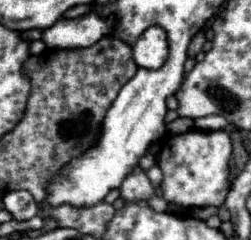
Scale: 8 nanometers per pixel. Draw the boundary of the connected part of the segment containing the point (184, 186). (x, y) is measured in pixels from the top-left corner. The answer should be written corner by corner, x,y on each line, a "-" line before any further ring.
188,130
184,134
166,136
158,152
158,166
164,174
162,198
166,202
174,202
188,208
222,206
228,194
230,154
232,154
232,142
228,132
224,130
216,130
216,132

